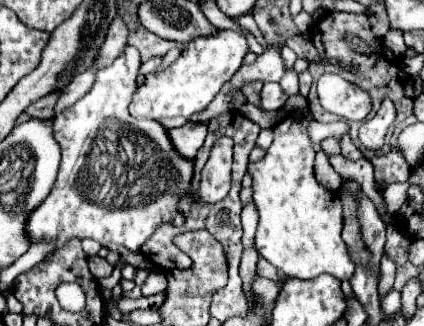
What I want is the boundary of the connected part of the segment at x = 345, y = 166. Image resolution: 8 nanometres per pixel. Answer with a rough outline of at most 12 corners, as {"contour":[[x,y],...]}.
{"contour":[[331,156],[329,162],[341,176],[357,180],[389,222],[381,196],[375,190],[373,166],[365,160]]}

